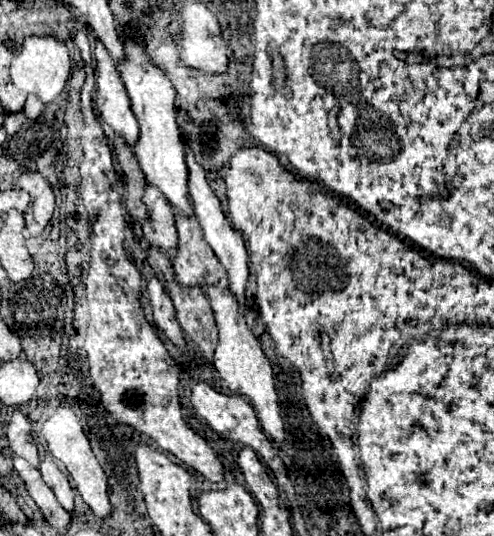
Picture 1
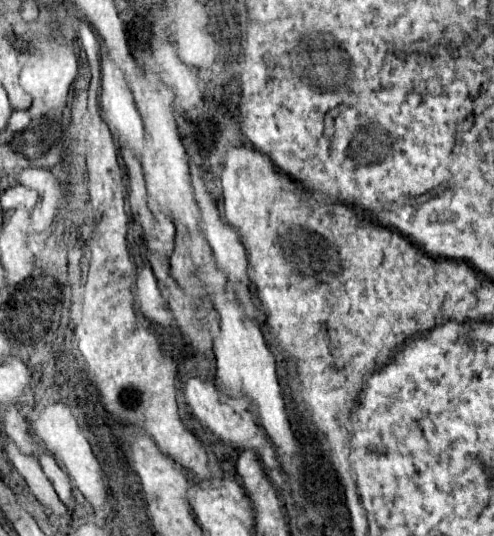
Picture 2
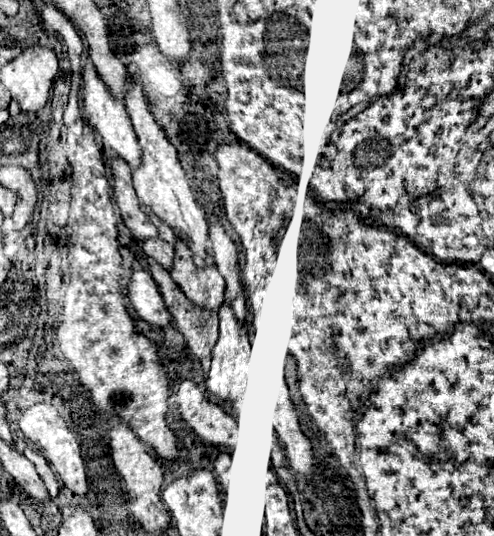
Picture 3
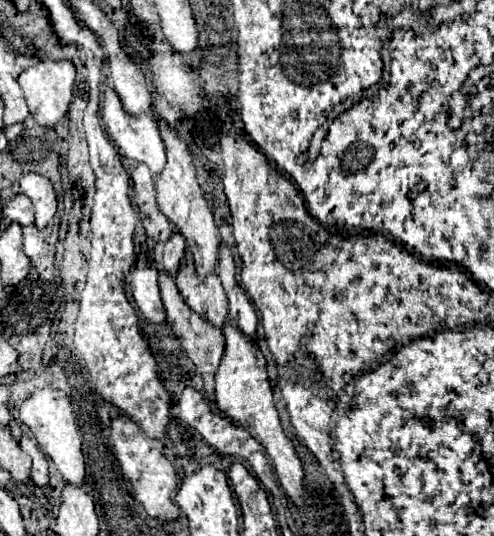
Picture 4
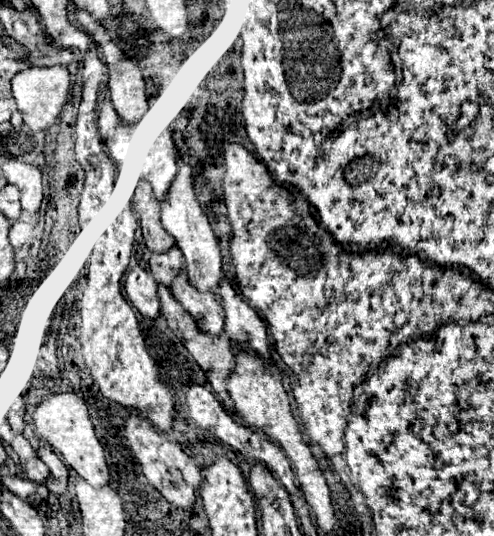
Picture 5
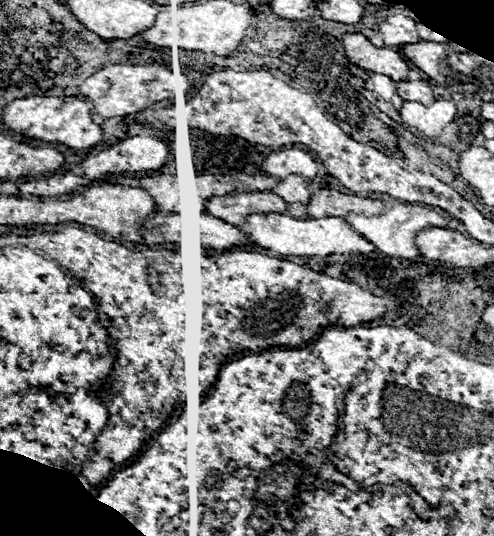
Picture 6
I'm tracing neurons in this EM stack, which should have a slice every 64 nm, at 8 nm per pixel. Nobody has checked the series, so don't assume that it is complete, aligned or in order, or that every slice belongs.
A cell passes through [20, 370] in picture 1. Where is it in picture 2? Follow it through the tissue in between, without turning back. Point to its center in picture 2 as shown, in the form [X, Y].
[8, 380]

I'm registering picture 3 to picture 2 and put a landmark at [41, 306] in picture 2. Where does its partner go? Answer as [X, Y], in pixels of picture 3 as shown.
[20, 309]

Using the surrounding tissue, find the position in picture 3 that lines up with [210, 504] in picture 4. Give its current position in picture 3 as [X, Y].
[191, 499]

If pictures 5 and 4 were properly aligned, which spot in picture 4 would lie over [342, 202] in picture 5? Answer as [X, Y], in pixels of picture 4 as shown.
[330, 194]

